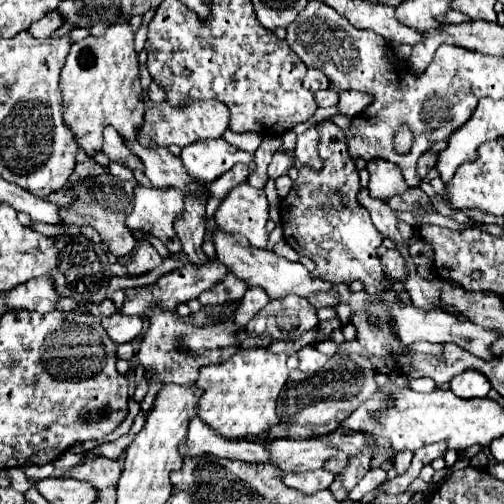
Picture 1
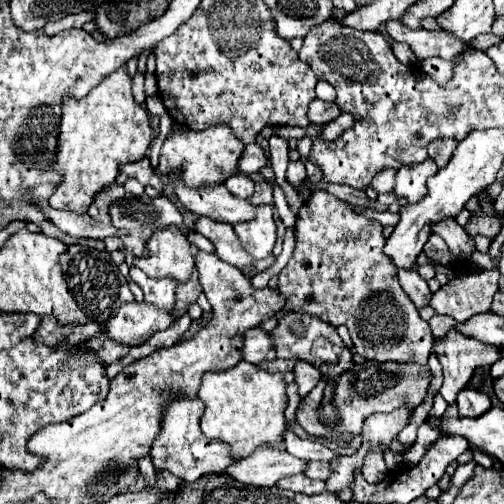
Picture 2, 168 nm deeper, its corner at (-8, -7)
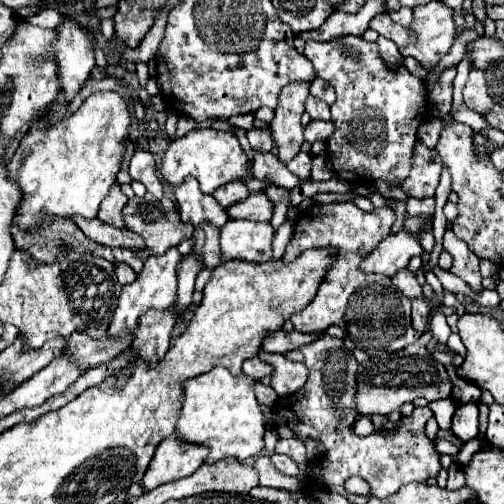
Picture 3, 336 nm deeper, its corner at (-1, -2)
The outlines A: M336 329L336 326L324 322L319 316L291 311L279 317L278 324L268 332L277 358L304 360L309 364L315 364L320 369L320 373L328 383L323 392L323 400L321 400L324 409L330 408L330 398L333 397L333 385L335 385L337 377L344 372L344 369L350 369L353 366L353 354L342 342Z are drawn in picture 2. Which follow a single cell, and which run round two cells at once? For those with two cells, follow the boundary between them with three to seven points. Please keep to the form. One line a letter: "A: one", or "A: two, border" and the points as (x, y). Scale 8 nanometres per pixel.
A: one

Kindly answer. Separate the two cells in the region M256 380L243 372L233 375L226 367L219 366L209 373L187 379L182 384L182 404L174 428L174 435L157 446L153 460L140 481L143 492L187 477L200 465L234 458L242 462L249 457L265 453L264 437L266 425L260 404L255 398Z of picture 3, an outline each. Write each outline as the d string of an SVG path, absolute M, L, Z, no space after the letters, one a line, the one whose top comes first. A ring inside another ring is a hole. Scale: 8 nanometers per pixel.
M223 366L185 380L182 384L182 404L174 428L178 441L207 448L204 464L226 458L242 462L265 453L263 435L266 425L260 404L255 398L255 383L256 380L243 372L233 375Z
M176 433L162 440L140 481L143 492L191 475L200 465L204 465L206 454L204 446L180 443Z

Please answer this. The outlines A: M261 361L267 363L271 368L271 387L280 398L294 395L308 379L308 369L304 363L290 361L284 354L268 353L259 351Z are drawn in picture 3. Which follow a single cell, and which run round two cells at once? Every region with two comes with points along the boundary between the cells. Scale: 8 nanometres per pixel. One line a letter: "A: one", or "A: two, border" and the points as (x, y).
A: one

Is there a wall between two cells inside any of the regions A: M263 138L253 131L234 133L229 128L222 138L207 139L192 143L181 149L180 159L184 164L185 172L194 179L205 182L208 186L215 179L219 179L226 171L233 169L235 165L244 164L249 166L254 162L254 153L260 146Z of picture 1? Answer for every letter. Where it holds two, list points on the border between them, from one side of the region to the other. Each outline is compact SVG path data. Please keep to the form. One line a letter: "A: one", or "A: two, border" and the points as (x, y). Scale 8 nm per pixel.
A: two, border (222, 138), (238, 147), (253, 155)

